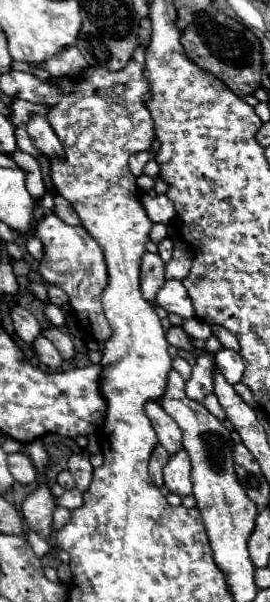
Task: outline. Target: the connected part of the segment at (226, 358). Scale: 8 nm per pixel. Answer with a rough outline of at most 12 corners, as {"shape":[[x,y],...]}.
{"shape":[[222,347],[214,353],[218,369],[232,385],[240,381],[244,361]]}

